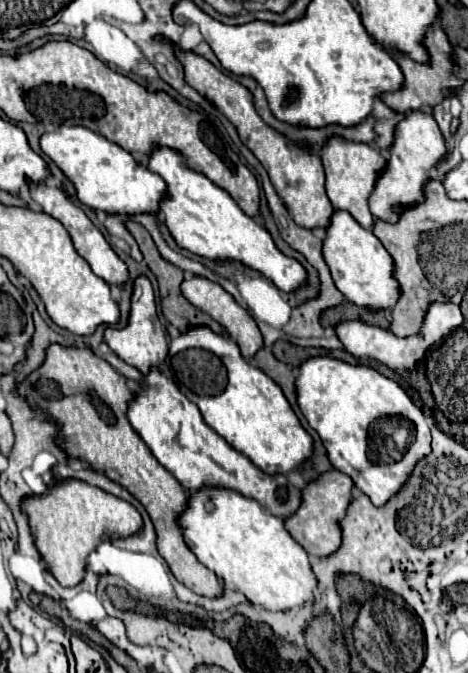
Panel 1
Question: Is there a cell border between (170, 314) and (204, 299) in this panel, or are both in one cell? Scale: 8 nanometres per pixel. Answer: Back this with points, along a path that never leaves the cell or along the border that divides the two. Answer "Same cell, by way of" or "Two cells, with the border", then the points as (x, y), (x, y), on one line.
Two cells, with the border (188, 276), (184, 278), (181, 285), (183, 295), (197, 309), (200, 309), (203, 313), (209, 315), (211, 319), (220, 323), (226, 329), (228, 336)

